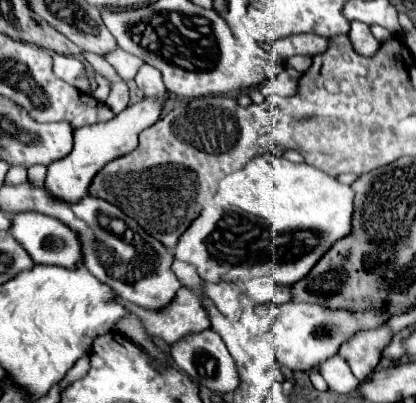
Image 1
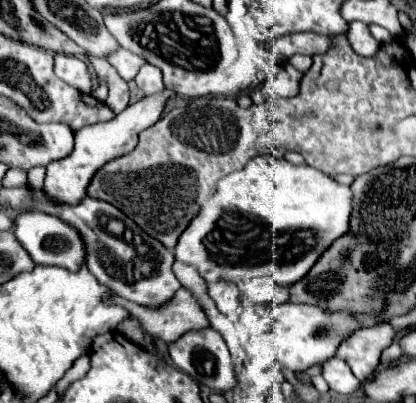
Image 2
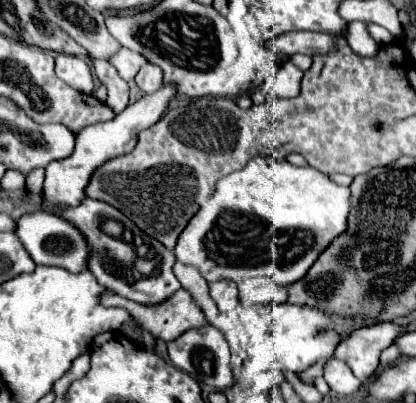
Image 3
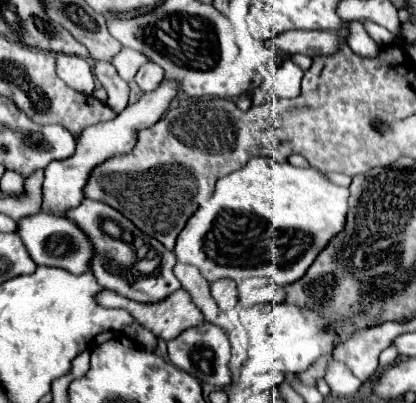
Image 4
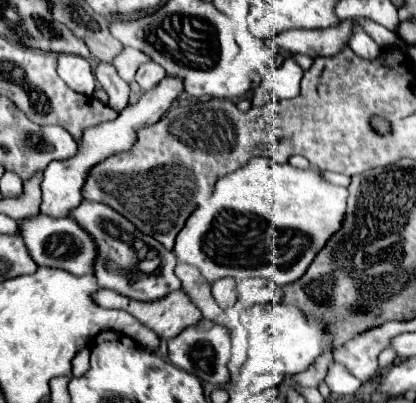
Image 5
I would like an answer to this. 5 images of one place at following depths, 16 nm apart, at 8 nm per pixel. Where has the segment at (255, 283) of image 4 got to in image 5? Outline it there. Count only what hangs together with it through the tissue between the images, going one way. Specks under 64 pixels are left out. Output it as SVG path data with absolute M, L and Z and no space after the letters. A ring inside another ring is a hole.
M266 278L242 280L242 282L238 282L236 290L238 290L240 302L246 302L248 306L266 304L266 302L282 302L282 296L284 296L282 290Z

